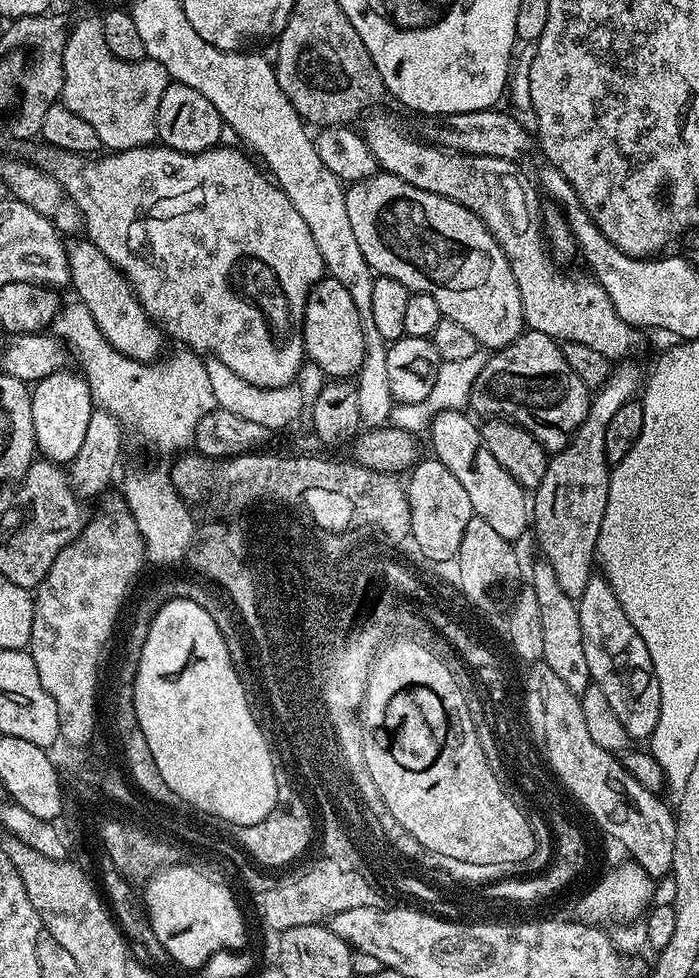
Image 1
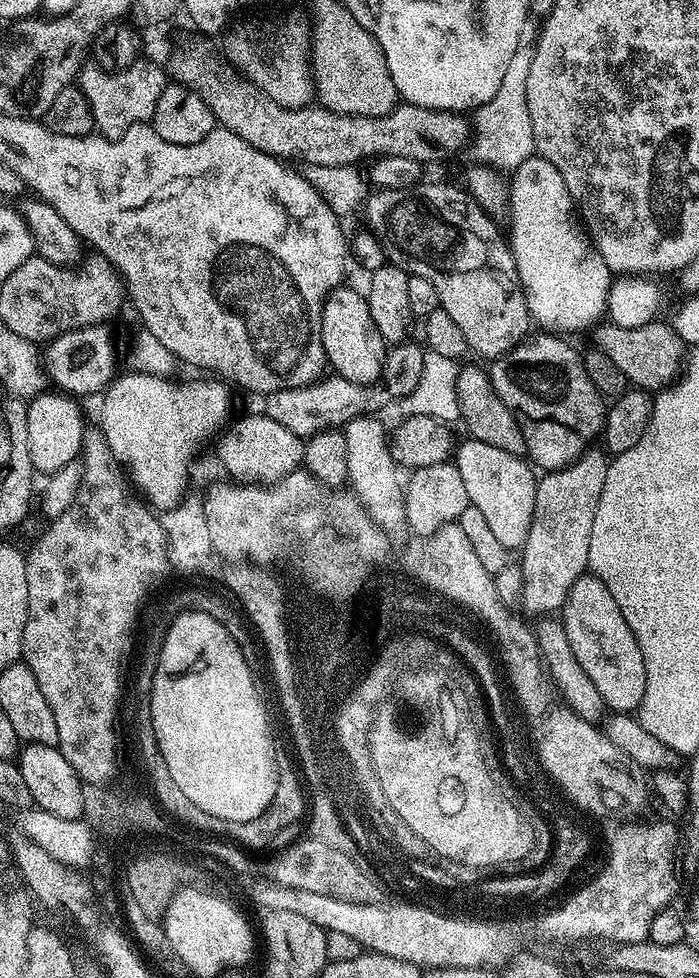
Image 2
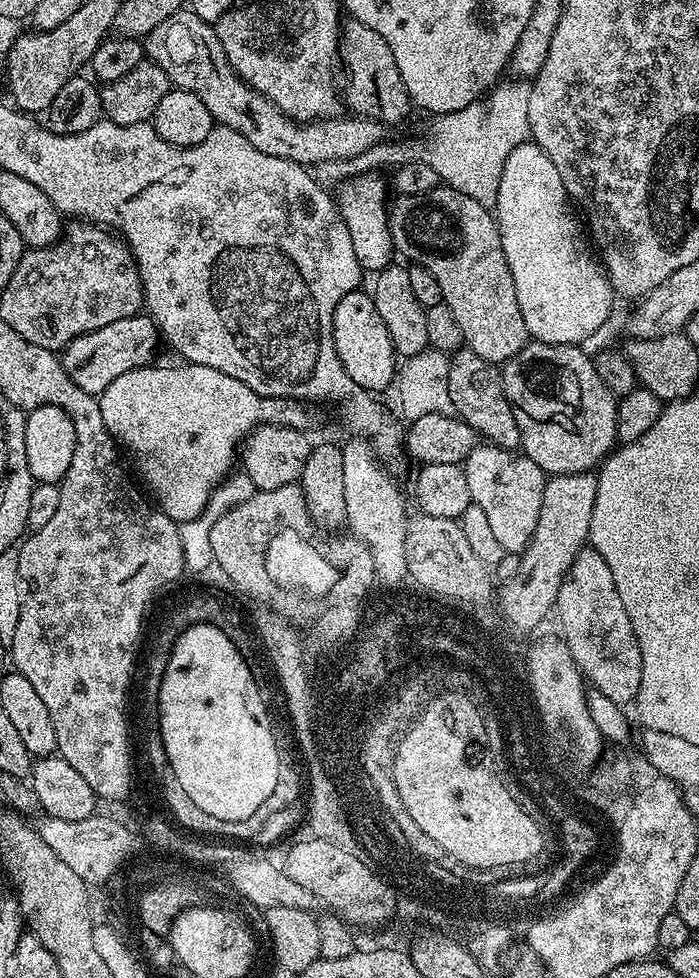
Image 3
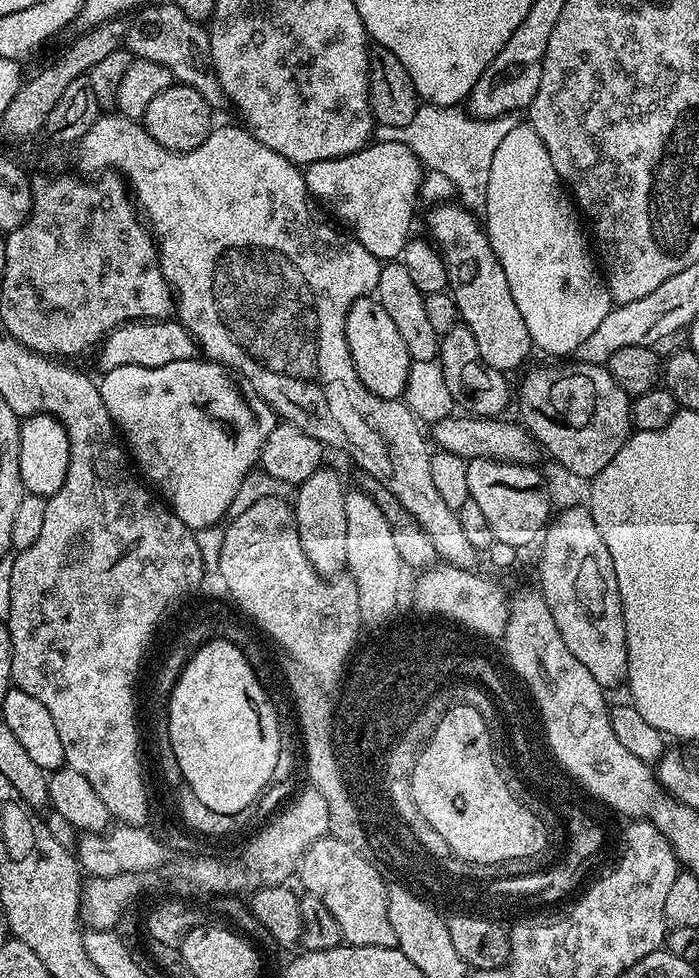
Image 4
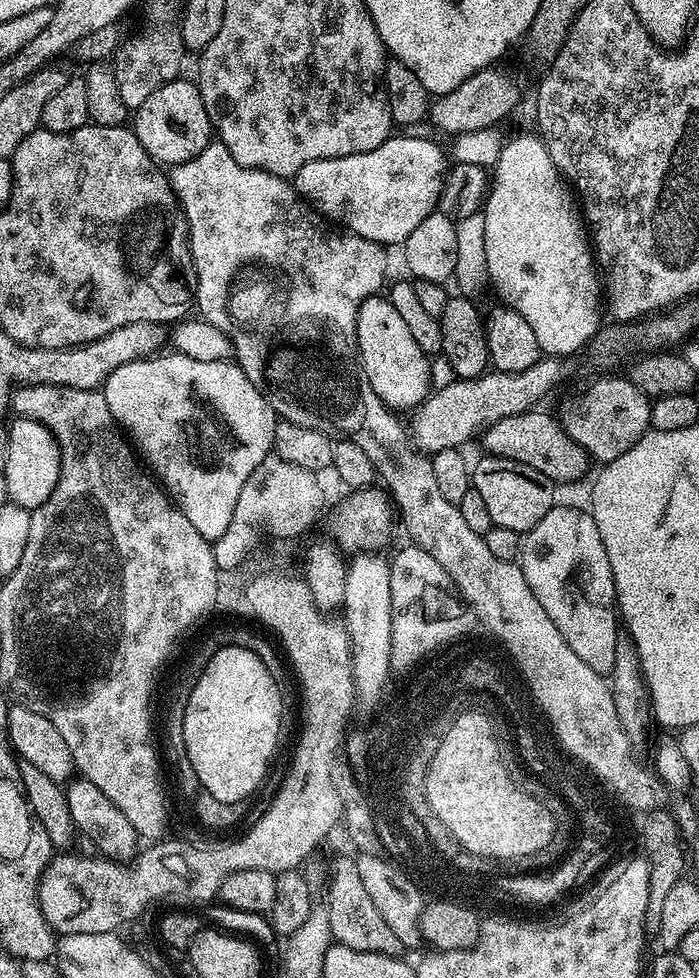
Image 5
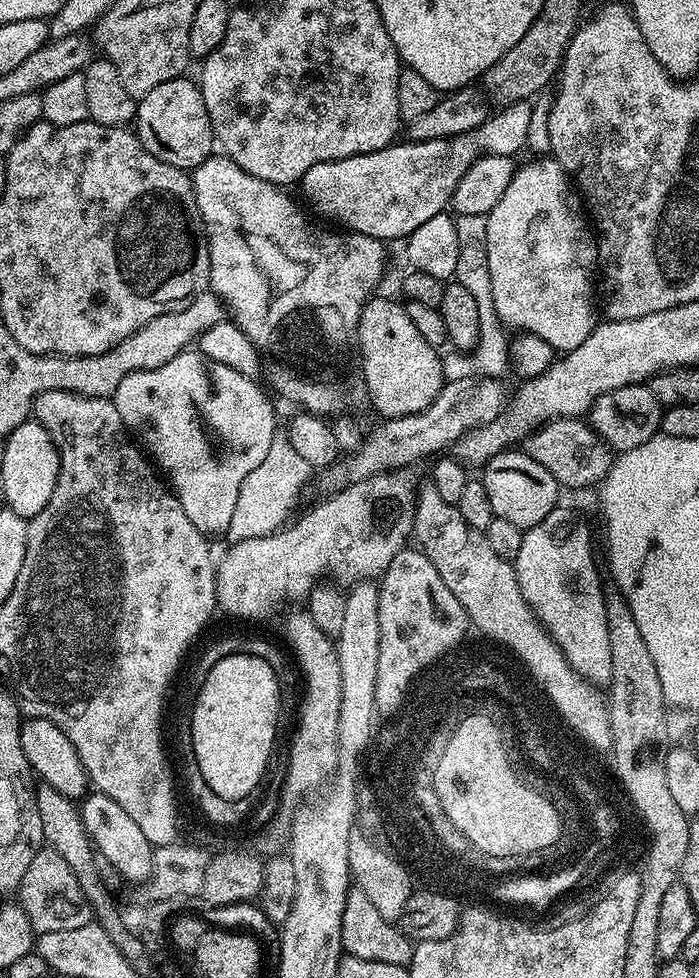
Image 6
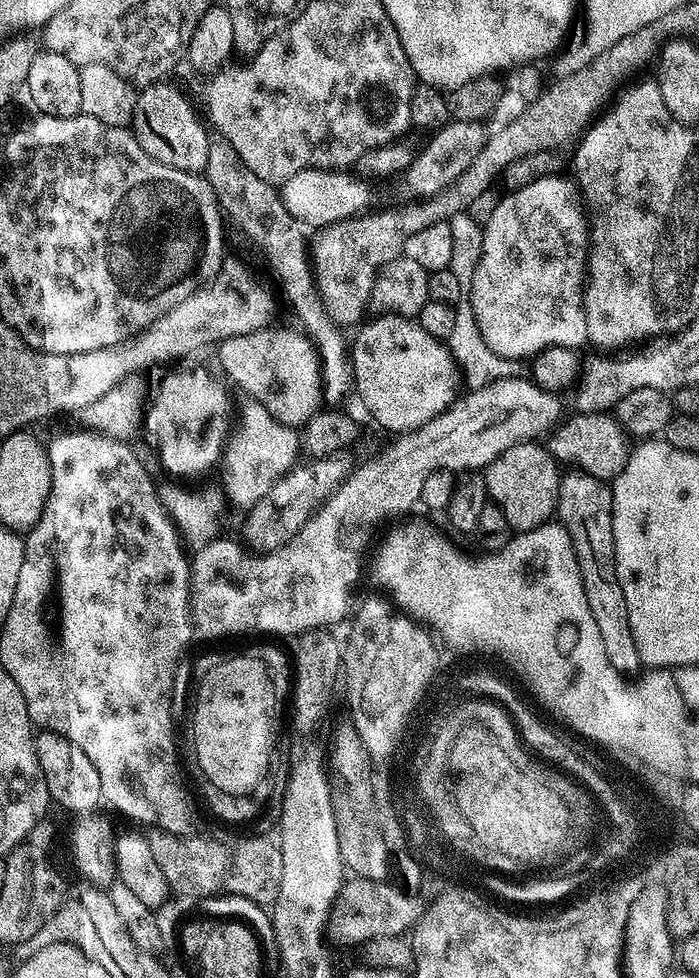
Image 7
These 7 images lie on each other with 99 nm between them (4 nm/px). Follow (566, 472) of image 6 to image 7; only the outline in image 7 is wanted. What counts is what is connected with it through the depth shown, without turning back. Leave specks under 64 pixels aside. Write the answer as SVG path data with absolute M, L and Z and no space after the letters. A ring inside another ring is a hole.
M585 412L572 414L552 429L546 440L548 453L561 465L569 464L569 469L585 472L605 482L616 479L628 461L630 440L615 415L608 412Z

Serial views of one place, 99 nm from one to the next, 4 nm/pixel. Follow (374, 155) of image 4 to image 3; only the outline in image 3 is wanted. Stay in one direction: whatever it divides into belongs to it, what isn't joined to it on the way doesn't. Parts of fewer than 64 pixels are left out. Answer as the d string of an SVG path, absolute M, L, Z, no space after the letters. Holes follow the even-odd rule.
M375 171L363 176L346 179L339 185L340 193L335 193L336 207L346 222L346 230L350 230L350 242L354 246L354 258L358 258L361 269L365 273L381 272L385 266L393 263L394 249L390 238L387 212L390 207L390 188L382 175Z

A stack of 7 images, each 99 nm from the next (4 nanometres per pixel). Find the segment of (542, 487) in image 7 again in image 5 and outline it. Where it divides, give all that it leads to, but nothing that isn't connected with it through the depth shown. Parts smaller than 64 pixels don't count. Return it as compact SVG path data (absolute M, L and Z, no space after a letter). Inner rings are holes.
M487 454L481 455L481 457L477 464L475 461L474 467L471 469L470 484L483 498L493 525L521 534L538 526L538 522L542 522L542 518L546 518L546 514L557 503L557 485L553 484L550 478L546 478L546 474L538 474L538 470L534 470L522 462L514 462Z

